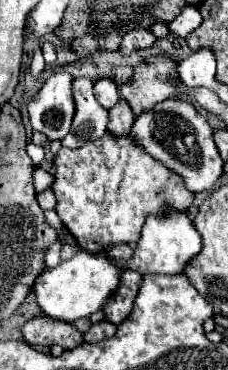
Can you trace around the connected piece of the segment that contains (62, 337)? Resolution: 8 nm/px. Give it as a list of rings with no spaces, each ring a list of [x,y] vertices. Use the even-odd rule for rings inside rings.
[[[51,317],[27,321],[23,327],[23,339],[31,345],[61,345],[63,349],[73,349],[83,343],[83,335],[73,325]]]

